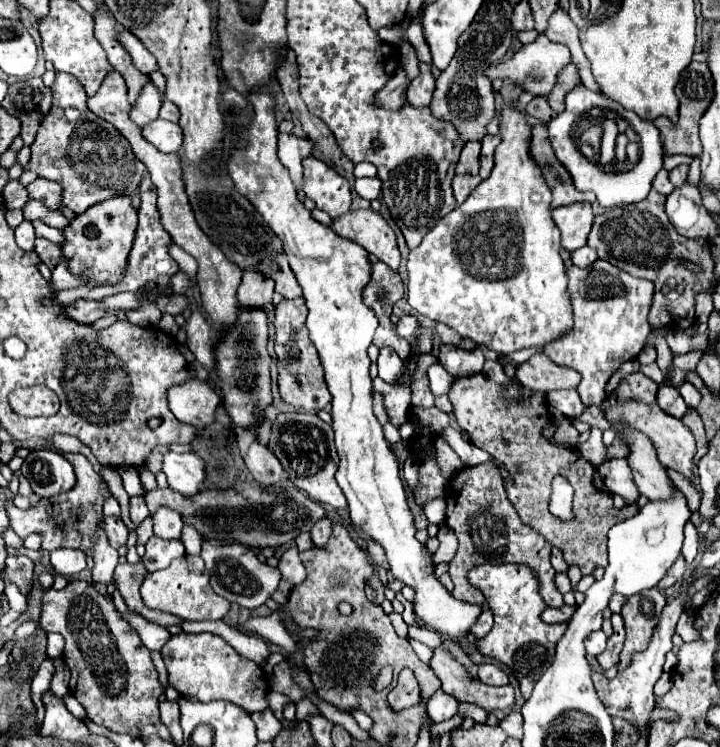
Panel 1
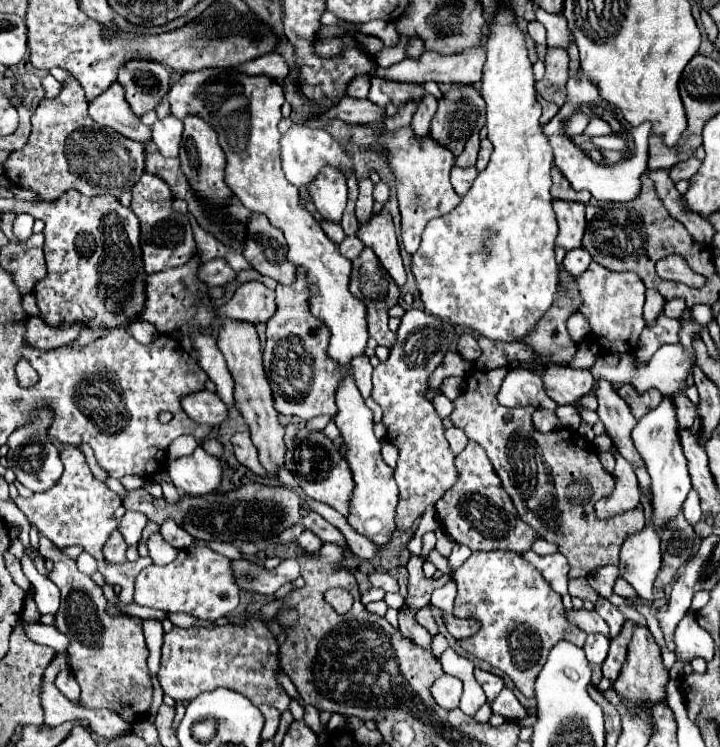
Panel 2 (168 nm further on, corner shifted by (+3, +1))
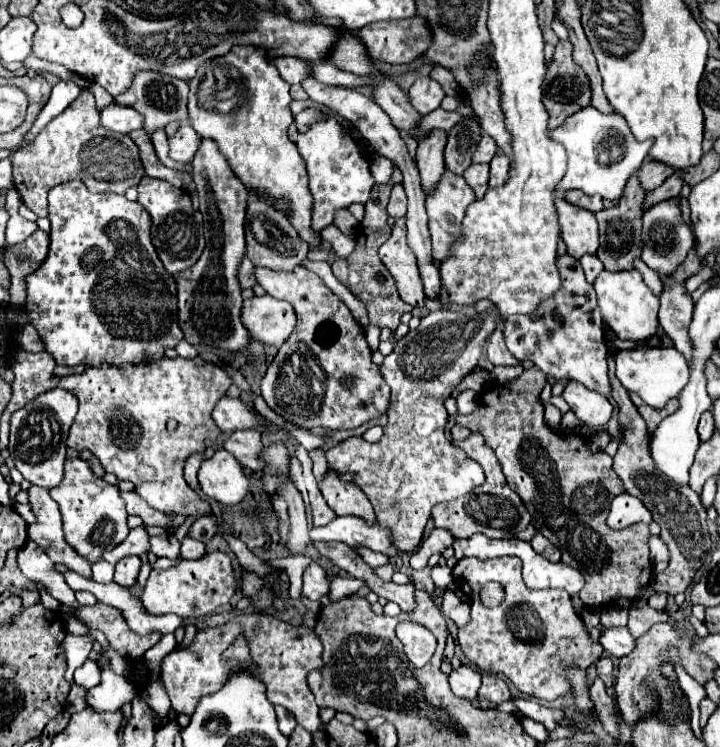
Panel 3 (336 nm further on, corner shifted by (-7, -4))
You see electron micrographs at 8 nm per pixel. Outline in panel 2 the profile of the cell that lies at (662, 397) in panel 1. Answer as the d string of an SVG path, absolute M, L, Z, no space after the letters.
M683 394L683 396L677 396L677 418L679 418L679 426L681 428L693 428L693 422L695 422L695 404Z

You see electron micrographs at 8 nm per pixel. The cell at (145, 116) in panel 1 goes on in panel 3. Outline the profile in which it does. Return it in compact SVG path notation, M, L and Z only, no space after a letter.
M157 129L157 131L151 135L151 141L153 141L153 145L155 145L155 153L157 153L157 157L161 159L161 163L165 163L165 165L171 167L171 169L185 171L192 175L192 167L190 163L179 164L169 159L169 155L167 155L167 135L165 135L163 129Z

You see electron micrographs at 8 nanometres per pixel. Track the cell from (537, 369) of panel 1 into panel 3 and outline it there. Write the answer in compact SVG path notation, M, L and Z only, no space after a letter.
M569 381L563 391L563 399L569 403L571 411L585 423L595 429L603 429L603 425L609 421L613 405L603 399L599 393L587 389L579 381Z

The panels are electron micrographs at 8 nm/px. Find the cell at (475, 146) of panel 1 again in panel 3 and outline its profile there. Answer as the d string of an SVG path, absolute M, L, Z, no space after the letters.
M485 133L479 147L477 147L477 151L475 151L475 155L473 155L473 163L489 163L493 159L495 151L497 151L497 145L495 145L493 137Z

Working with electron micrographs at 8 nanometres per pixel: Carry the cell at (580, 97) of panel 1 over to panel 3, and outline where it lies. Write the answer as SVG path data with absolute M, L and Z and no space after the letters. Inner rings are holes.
M585 107L581 111L577 111L575 115L571 115L561 127L557 127L555 131L549 133L549 137L553 141L559 141L565 149L567 149L567 173L565 177L559 181L557 189L559 191L569 191L569 189L579 189L585 195L601 195L603 199L609 201L619 201L623 197L625 185L629 181L629 177L639 171L643 159L649 155L649 149L653 145L651 139L639 143L633 133L629 131L629 125L622 115L617 111L613 113L601 113L595 107ZM607 137L617 137L621 139L621 147L623 147L623 157L617 163L609 163L609 165L599 165L597 161L597 145L607 139Z

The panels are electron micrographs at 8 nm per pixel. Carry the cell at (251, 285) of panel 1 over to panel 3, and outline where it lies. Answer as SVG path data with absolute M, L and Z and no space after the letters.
M271 295L251 297L243 301L241 321L255 341L281 347L295 329L295 311Z

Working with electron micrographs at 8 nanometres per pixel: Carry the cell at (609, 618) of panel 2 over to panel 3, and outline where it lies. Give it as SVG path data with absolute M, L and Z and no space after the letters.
M633 601L633 603L631 603L627 629L629 629L631 635L635 635L635 639L641 637L643 633L647 633L647 629L649 629L651 625L661 623L661 621L669 621L669 615L651 609L645 601Z

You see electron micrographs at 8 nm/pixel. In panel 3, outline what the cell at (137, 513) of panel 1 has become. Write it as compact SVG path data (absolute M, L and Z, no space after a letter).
M139 525L139 527L135 527L135 529L129 531L127 539L121 545L117 545L111 551L105 551L103 559L115 565L119 559L123 559L127 555L143 555L143 553L149 553L149 549L151 549L151 545L149 545L149 533L147 533L145 525Z

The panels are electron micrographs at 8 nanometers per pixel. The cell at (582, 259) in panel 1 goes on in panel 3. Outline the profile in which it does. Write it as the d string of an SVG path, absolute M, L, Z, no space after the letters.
M583 255L579 261L581 261L581 267L583 267L583 271L585 271L587 283L593 283L595 277L603 271L603 263L599 261L597 255Z

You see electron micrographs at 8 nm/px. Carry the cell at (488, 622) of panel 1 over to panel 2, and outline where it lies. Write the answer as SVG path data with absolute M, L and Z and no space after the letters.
M443 612L443 620L445 620L445 626L447 626L447 632L453 638L473 636L479 630L479 622L475 622L475 620L461 620L461 618L457 618L453 614L447 614L447 612Z

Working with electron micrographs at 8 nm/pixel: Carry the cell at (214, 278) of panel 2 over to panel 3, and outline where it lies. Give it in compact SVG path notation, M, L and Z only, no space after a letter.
M243 257L241 265L239 265L239 273L237 273L237 279L239 279L239 285L241 285L241 287L253 287L253 285L255 285L253 269L255 269L253 263L251 263L247 257Z

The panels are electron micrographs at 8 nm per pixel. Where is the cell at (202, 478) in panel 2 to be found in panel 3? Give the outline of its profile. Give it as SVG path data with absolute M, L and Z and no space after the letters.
M217 449L213 457L201 463L197 479L203 493L221 505L237 505L247 495L249 481L241 465L225 449Z

